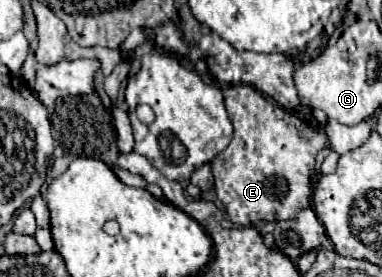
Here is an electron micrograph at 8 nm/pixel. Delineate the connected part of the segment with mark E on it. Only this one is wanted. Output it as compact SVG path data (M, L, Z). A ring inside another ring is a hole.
M233 85L223 91L223 97L233 123L233 139L211 165L215 193L229 221L247 227L257 221L297 219L297 213L309 205L315 157L329 145L327 133L287 113L251 85Z

